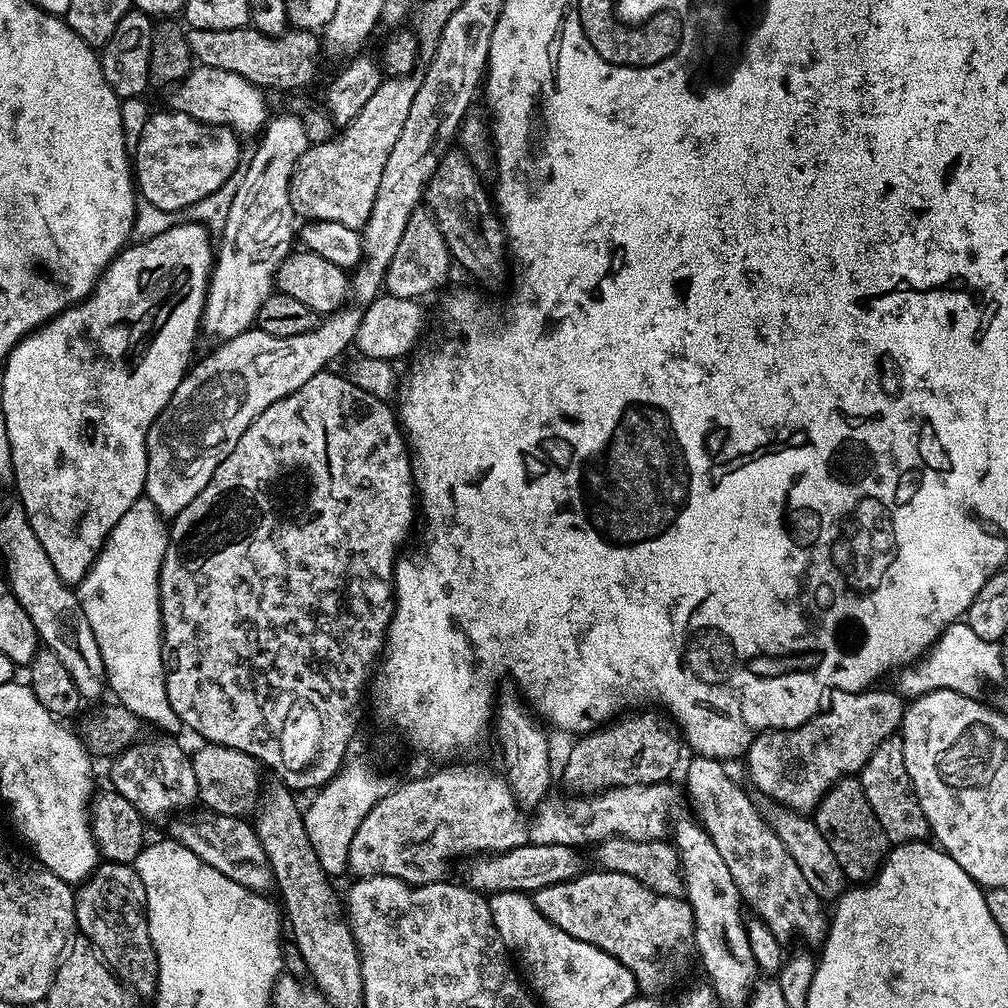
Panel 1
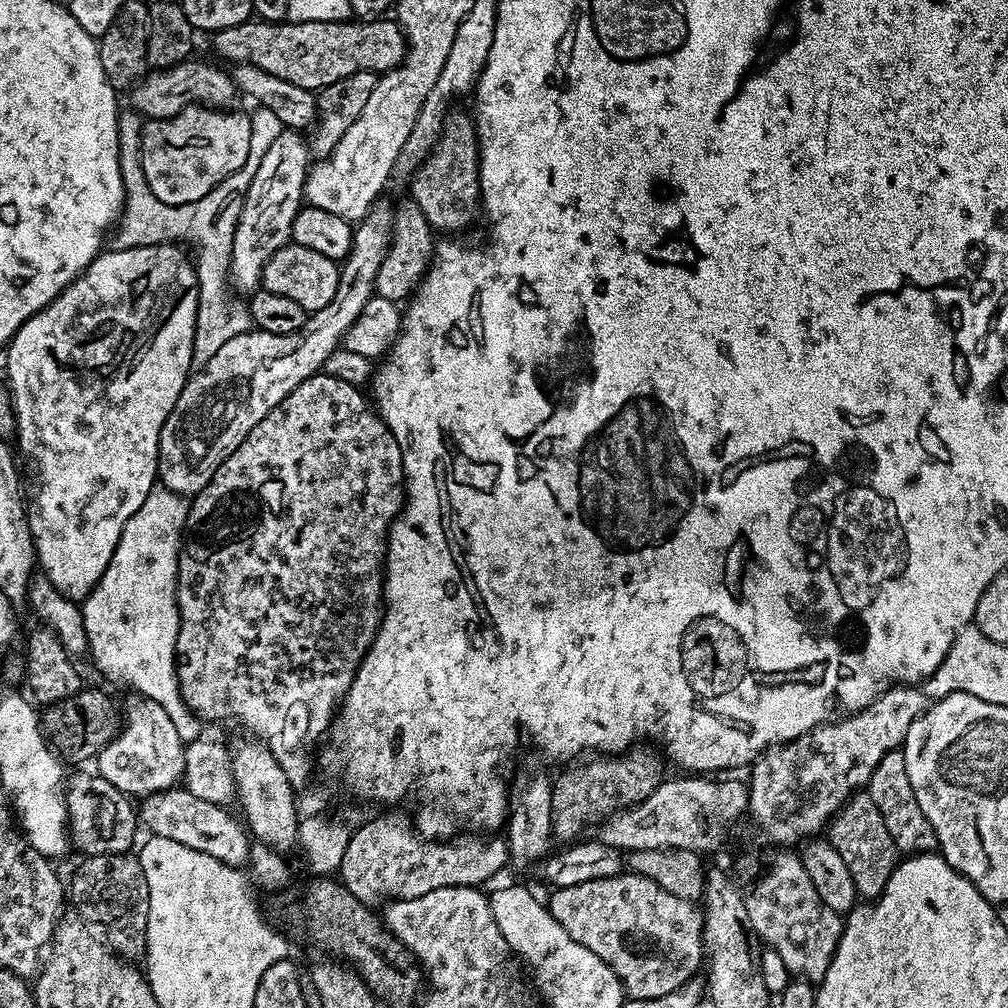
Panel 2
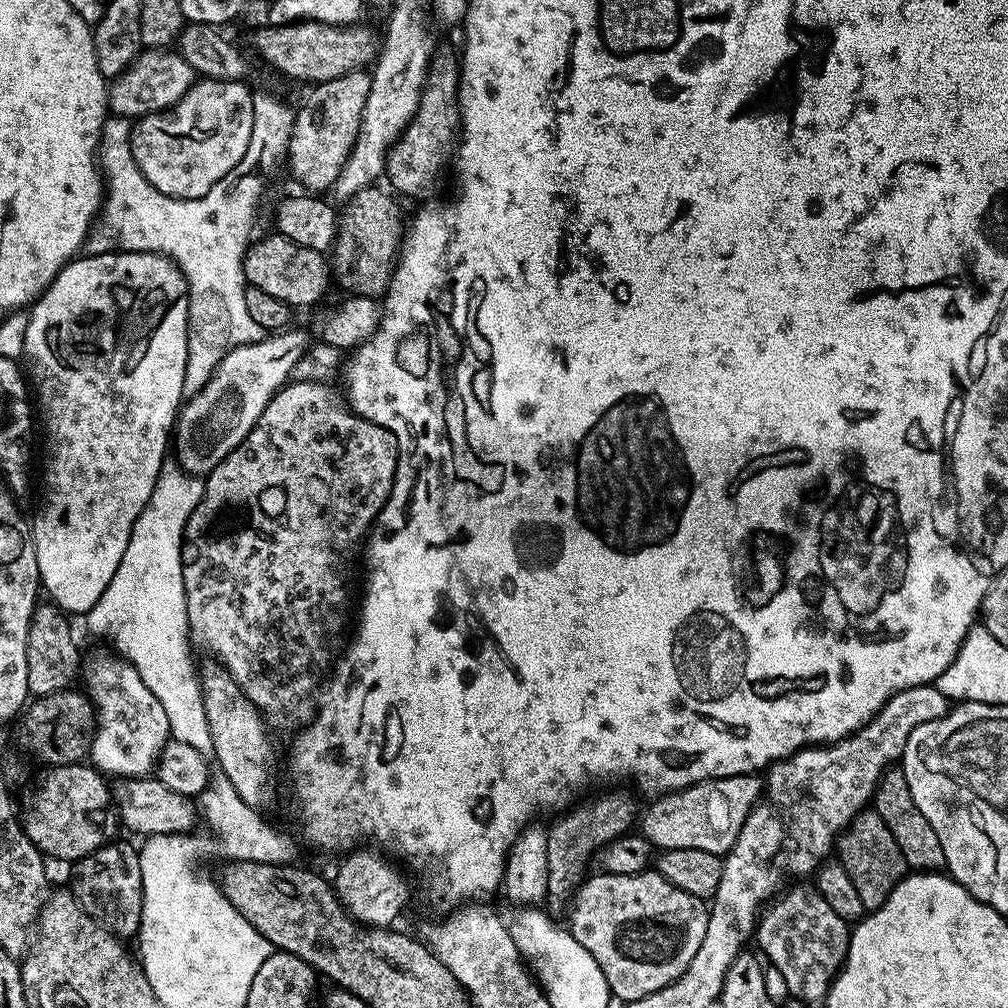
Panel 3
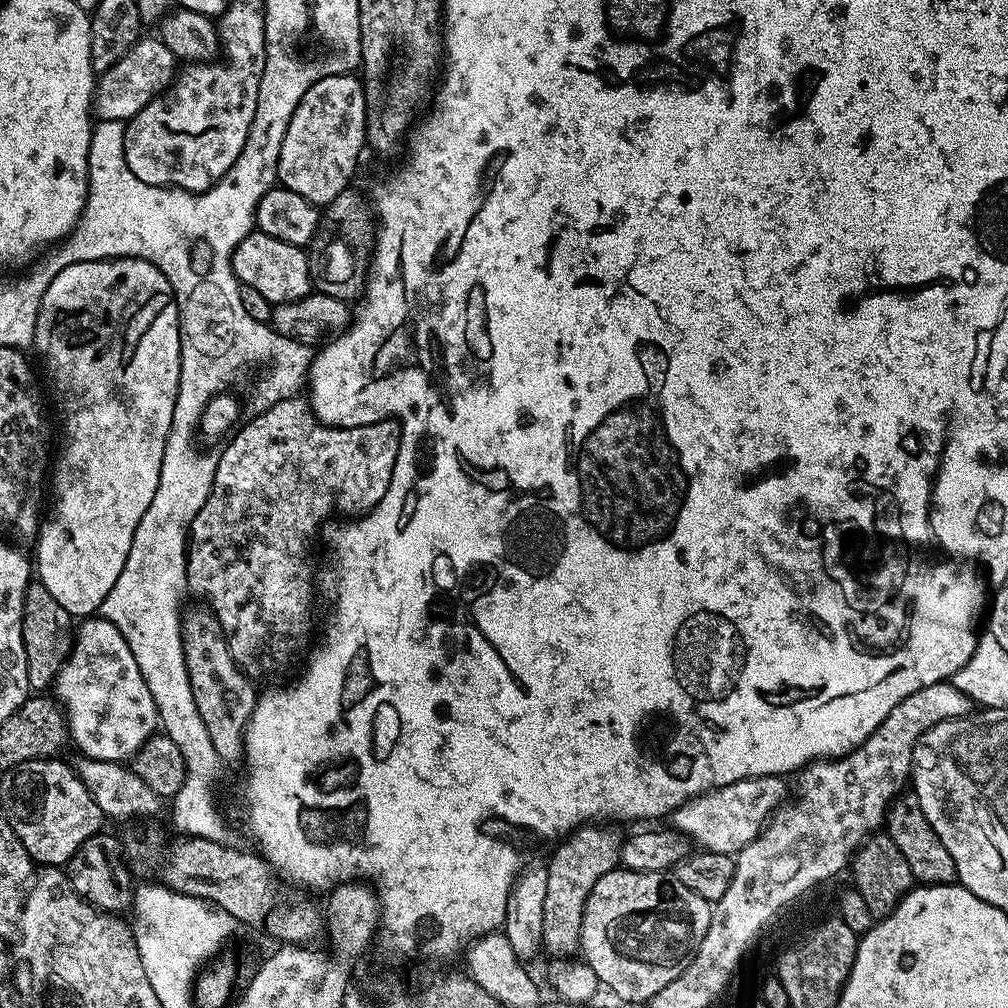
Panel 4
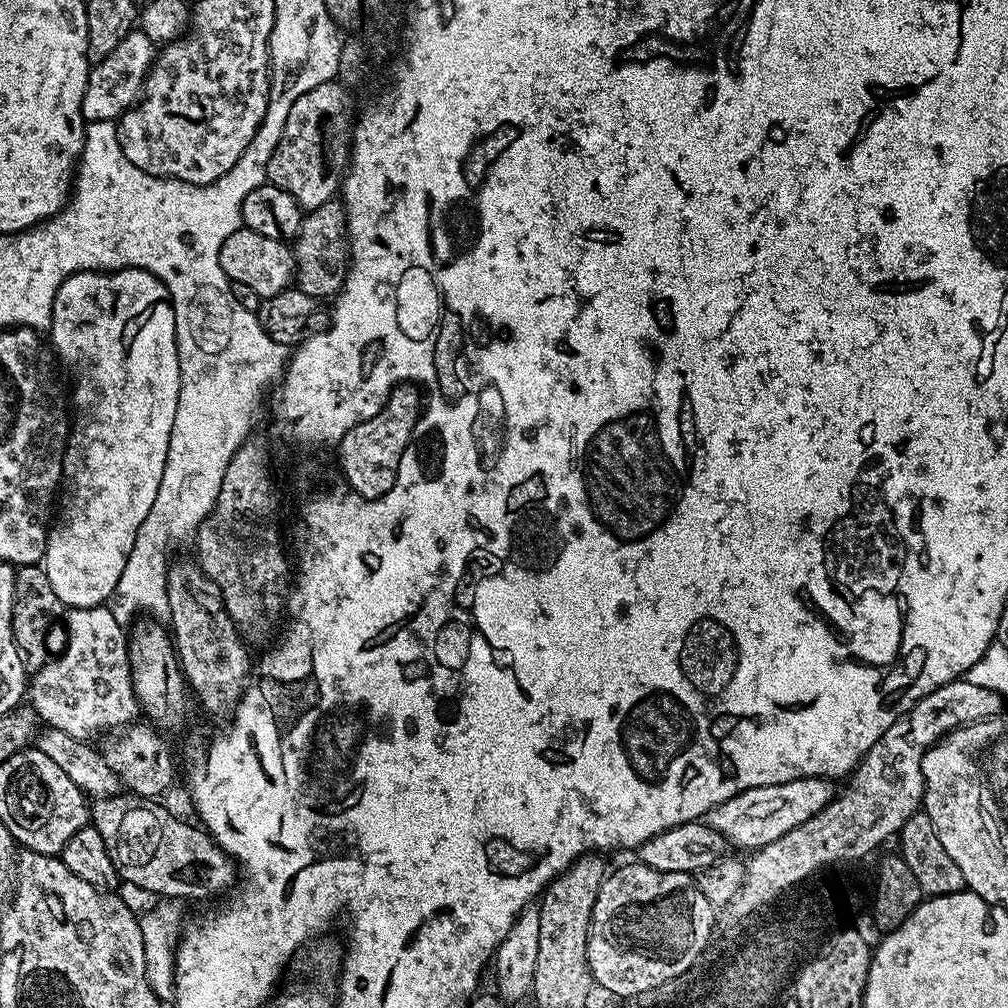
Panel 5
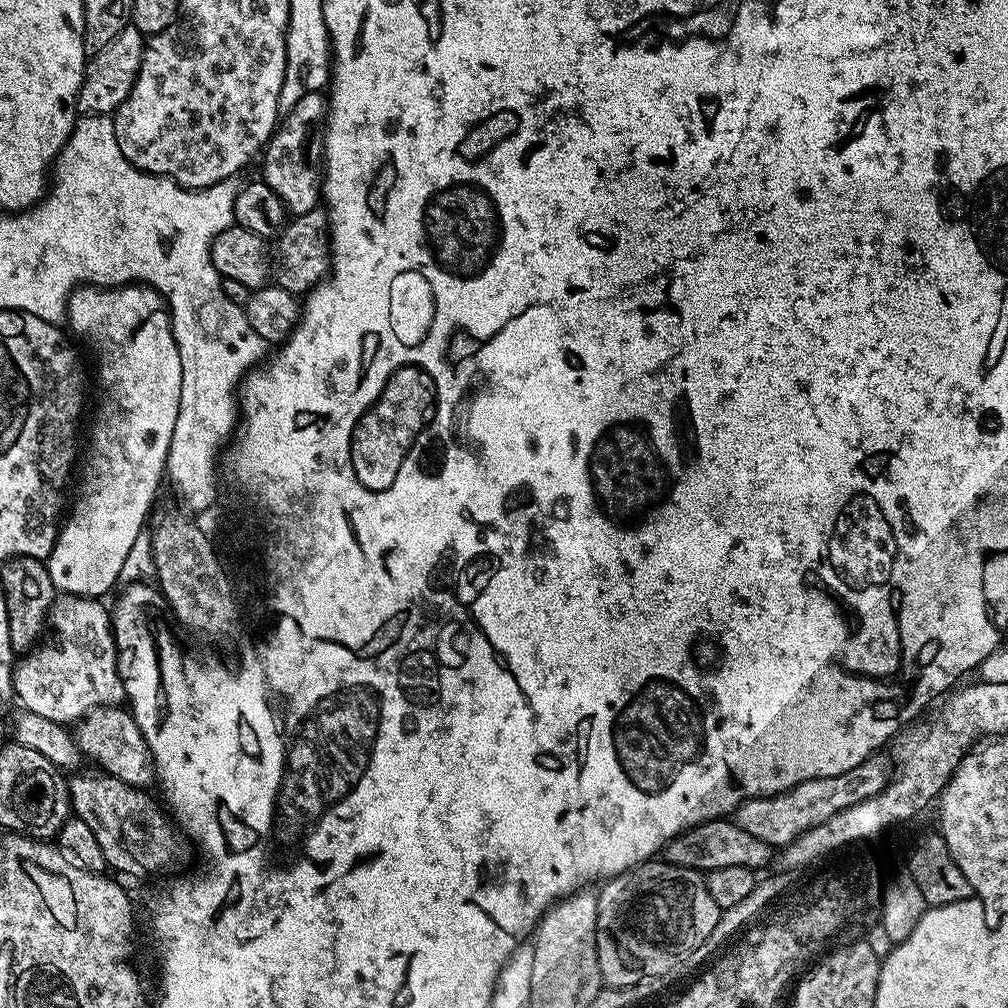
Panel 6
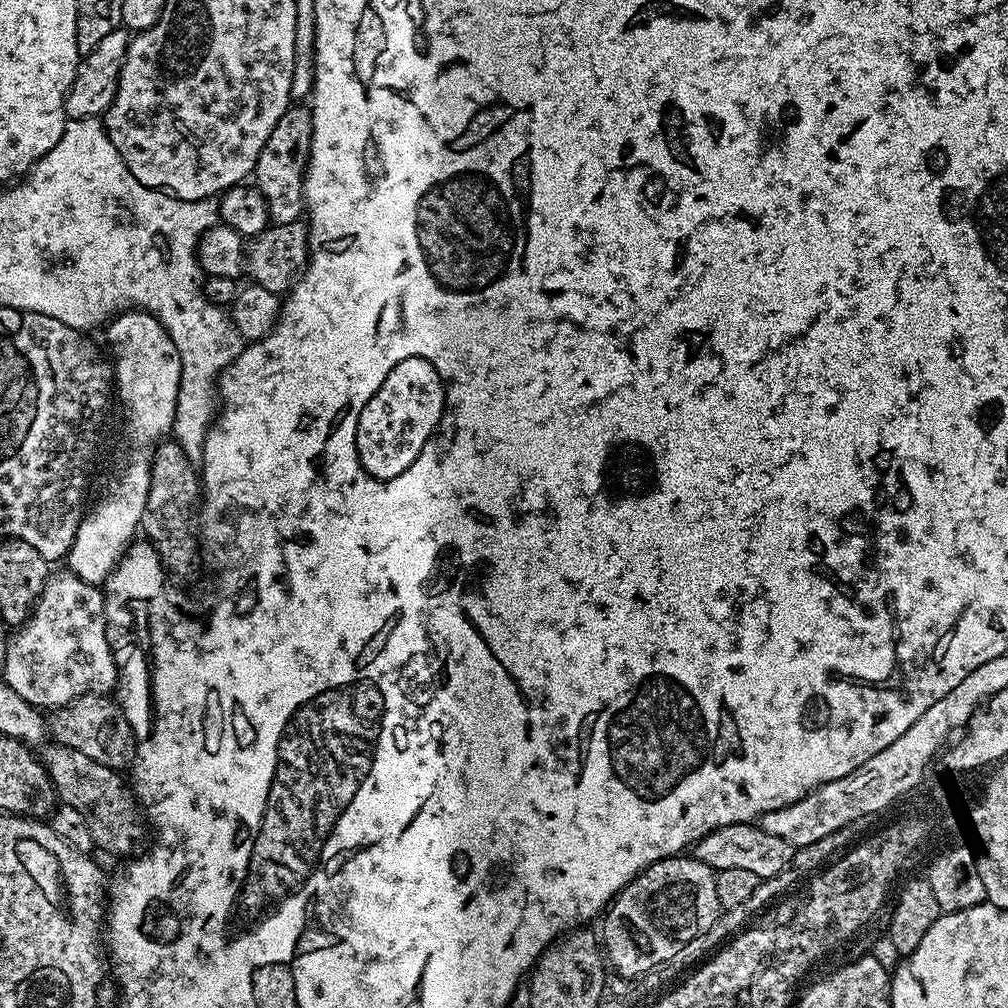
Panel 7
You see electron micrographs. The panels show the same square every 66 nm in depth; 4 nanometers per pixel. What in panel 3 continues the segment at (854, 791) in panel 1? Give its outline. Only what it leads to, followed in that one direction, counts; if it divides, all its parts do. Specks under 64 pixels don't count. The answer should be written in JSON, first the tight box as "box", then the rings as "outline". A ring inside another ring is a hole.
{"box":[838,810,909,910],"outline":[[[875,810],[858,813],[841,832],[838,841],[838,863],[845,868],[850,880],[854,882],[866,910],[883,906],[888,901],[888,895],[909,871],[906,858],[902,858],[902,850],[898,850],[898,842],[894,842],[886,822],[882,822]]]}

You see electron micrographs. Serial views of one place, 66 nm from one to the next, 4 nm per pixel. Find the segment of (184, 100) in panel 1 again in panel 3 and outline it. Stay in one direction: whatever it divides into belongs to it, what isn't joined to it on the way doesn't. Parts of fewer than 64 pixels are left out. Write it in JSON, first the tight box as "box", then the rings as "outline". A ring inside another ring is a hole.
{"box":[107,50,198,118],"outline":[[[144,50],[122,75],[107,85],[108,111],[114,116],[139,118],[172,108],[196,83],[198,74],[176,50]]]}

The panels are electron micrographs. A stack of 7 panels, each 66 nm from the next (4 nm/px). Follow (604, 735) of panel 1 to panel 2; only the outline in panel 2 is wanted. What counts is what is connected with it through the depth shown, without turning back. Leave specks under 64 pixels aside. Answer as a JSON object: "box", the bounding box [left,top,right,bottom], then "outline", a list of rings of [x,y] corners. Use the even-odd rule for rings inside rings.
{"box":[552,746,666,842],"outline":[[[636,746],[627,752],[621,752],[619,754],[596,754],[591,758],[581,759],[579,762],[572,762],[567,765],[568,768],[560,777],[555,777],[553,786],[552,786],[552,835],[553,837],[559,838],[560,836],[564,839],[564,842],[571,841],[573,838],[579,837],[581,834],[579,832],[584,832],[588,827],[591,829],[593,826],[599,826],[608,819],[609,816],[613,816],[615,812],[619,812],[622,808],[631,808],[633,804],[641,804],[646,798],[650,798],[650,794],[654,794],[656,787],[666,779],[666,772],[664,772],[664,764],[666,765],[666,760],[659,751],[651,752],[651,747],[648,746]]]}

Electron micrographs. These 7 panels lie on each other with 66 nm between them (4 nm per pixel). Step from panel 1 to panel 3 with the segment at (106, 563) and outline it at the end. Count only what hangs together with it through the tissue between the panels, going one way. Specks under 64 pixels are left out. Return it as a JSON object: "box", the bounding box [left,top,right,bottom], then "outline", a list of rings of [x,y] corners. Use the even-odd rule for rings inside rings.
{"box":[86,478,212,758],"outline":[[[184,478],[176,484],[176,488],[158,486],[150,494],[147,506],[138,514],[132,527],[130,542],[126,546],[126,554],[122,554],[122,562],[118,562],[118,570],[114,570],[114,578],[110,578],[110,586],[98,598],[98,602],[86,614],[88,628],[96,636],[109,640],[115,651],[123,659],[132,664],[134,670],[150,686],[150,694],[162,702],[162,710],[166,710],[169,733],[178,742],[186,742],[186,746],[194,746],[205,758],[212,756],[210,742],[210,726],[206,726],[206,710],[200,693],[200,682],[197,673],[192,672],[192,655],[188,638],[188,607],[184,593],[182,578],[182,558],[180,550],[184,546],[184,528],[188,524],[190,514],[198,506],[204,493],[204,480],[200,478]]]}

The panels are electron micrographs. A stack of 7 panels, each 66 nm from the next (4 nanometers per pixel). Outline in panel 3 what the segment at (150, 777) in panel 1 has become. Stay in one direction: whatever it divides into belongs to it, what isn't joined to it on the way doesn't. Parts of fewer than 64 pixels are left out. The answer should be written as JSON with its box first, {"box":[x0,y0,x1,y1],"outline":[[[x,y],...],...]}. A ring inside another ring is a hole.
{"box":[83,655,170,778],"outline":[[[111,655],[96,656],[89,664],[87,661],[83,673],[83,687],[95,708],[90,764],[108,778],[144,778],[157,767],[157,760],[170,739],[166,710],[162,710],[162,702],[150,694],[150,686],[142,682],[138,670],[119,655]]]}

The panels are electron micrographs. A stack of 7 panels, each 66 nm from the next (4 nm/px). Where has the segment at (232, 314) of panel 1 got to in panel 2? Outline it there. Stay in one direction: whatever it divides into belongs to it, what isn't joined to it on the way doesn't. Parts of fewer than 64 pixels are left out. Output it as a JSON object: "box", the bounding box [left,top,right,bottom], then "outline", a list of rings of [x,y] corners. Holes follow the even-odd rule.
{"box":[231,130,310,292],"outline":[[[286,130],[258,162],[258,170],[244,195],[238,226],[234,230],[231,246],[231,278],[233,287],[245,292],[253,291],[260,284],[265,262],[292,238],[292,223],[304,200],[304,180],[310,167],[310,144],[299,131]]]}

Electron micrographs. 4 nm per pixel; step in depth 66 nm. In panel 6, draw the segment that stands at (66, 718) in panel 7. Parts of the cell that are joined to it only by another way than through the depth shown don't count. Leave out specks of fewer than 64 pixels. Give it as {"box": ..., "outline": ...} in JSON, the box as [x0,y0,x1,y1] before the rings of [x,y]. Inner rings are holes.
{"box":[75,705,155,788],"outline":[[[117,705],[96,707],[77,723],[75,737],[81,755],[98,764],[105,775],[116,777],[132,787],[143,788],[155,779],[145,739],[127,709]]]}

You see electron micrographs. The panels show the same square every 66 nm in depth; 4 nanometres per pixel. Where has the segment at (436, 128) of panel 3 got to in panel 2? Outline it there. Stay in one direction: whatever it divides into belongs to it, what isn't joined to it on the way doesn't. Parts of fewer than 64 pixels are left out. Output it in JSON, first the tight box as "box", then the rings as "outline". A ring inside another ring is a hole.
{"box":[410,111,481,234],"outline":[[[453,111],[444,122],[438,142],[410,177],[410,198],[426,214],[429,224],[440,234],[460,234],[475,222],[481,211],[480,150],[476,142],[476,126],[471,115]]]}

